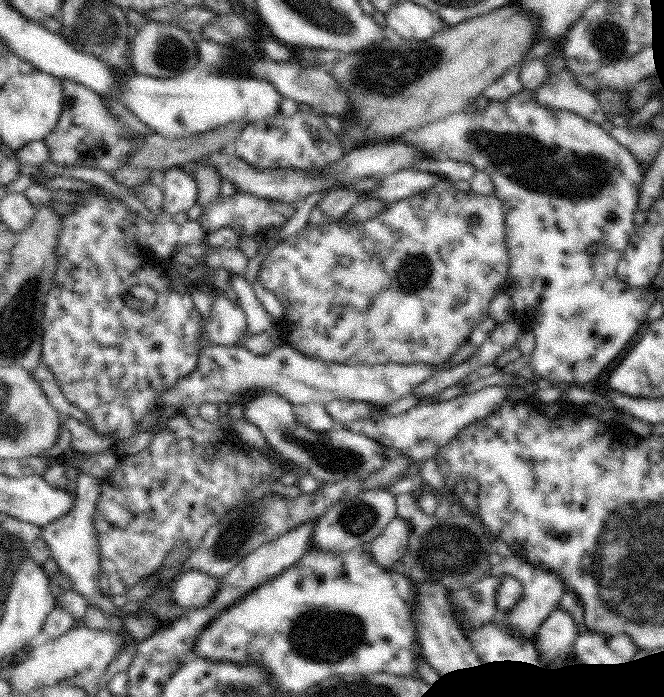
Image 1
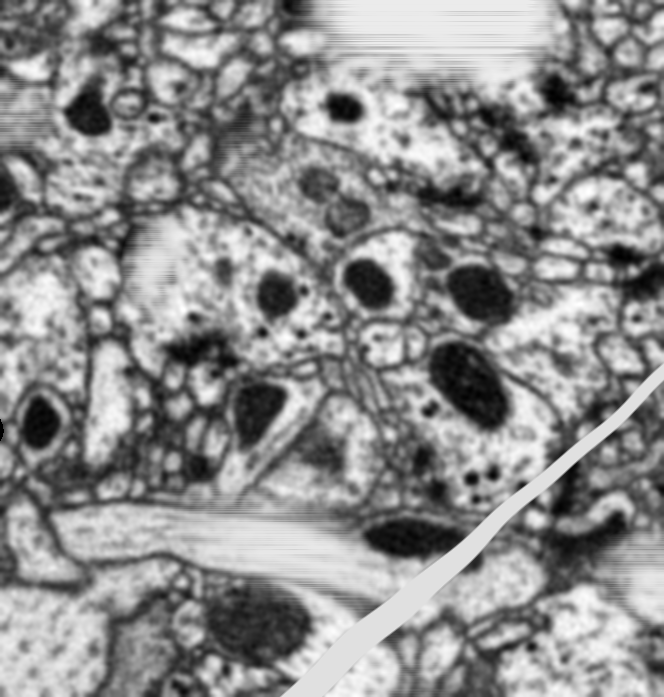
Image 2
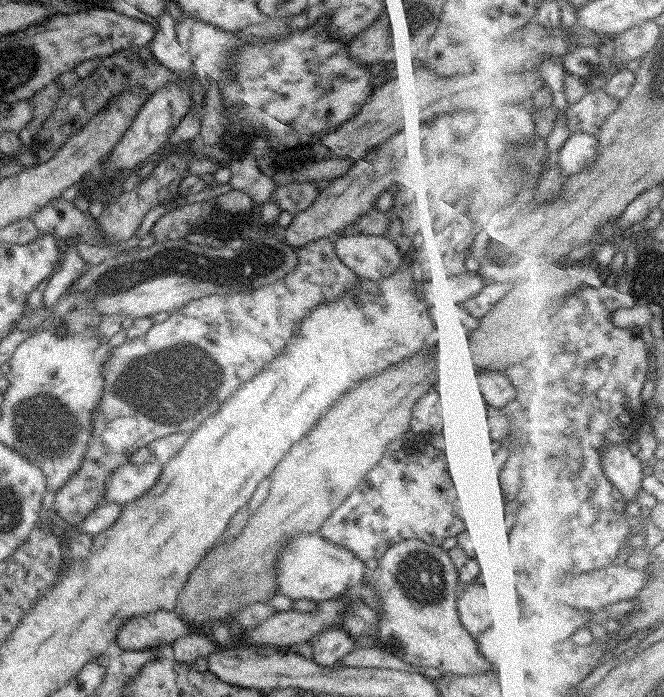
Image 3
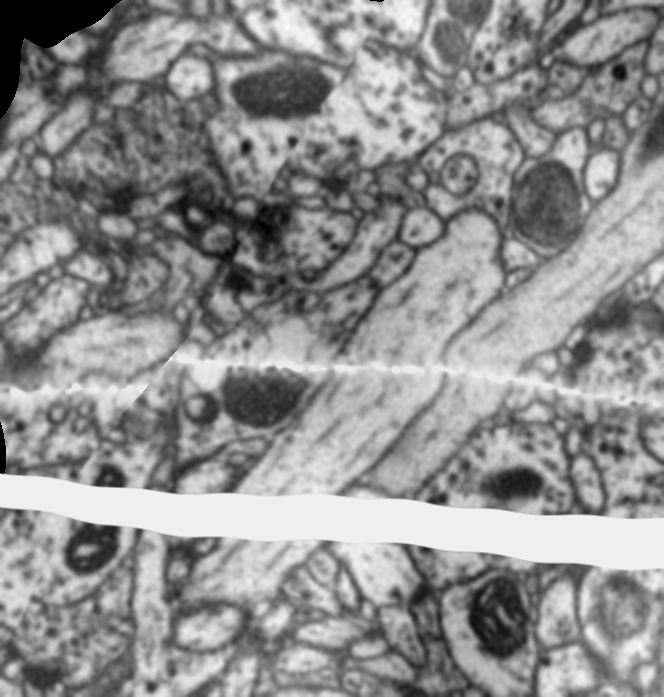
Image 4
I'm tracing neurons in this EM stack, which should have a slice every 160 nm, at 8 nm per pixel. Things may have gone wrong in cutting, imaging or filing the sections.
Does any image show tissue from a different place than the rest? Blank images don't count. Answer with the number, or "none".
2

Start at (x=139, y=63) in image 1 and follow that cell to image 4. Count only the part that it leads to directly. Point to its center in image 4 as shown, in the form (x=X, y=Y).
(x=555, y=617)

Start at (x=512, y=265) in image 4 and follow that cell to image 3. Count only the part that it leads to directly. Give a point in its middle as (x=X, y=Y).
(x=455, y=290)

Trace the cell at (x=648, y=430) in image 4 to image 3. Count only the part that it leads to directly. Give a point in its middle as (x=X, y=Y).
(x=618, y=462)

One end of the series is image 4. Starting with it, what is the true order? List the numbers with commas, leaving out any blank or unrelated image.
4, 3, 1

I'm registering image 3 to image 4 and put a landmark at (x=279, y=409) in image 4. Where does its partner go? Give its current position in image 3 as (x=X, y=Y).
(x=193, y=399)

